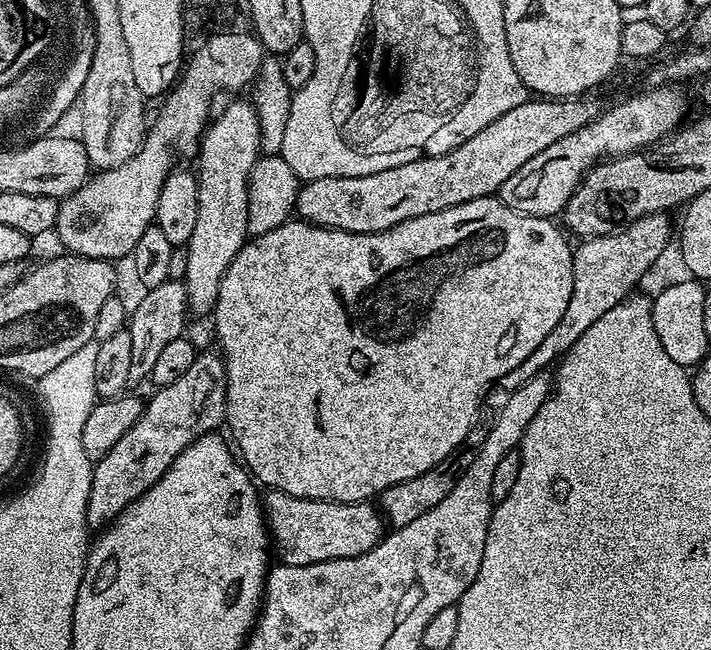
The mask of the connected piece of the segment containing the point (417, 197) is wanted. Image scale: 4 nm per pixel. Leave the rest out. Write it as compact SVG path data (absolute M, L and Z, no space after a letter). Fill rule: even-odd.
M530 98L522 102L522 106L514 106L514 110L506 110L506 114L502 114L502 118L494 118L494 122L486 126L486 130L478 130L474 138L466 138L462 146L446 154L423 156L420 160L406 162L390 170L378 170L378 174L307 181L297 194L295 215L310 224L321 224L324 228L337 228L343 232L381 232L390 230L390 226L398 226L398 222L422 218L422 214L434 214L438 210L470 202L474 198L499 193L502 182L506 182L506 178L510 178L514 170L526 166L526 162L534 158L534 154L542 154L542 150L546 150L546 146L554 146L558 138L567 138L569 134L582 130L582 126L586 126L591 120L599 118L602 104L588 99L592 98Z

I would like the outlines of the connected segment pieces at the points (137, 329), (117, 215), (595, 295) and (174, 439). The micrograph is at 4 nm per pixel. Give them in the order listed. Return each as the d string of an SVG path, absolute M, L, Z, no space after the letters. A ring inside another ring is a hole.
M167 279L164 284L154 286L143 293L144 297L131 309L126 331L130 334L130 381L147 381L154 370L154 361L160 351L174 338L185 335L184 323L190 320L188 295L181 281Z
M248 30L221 31L214 33L193 56L191 53L182 75L177 79L171 91L163 97L164 105L160 108L160 117L153 124L151 121L140 152L134 154L134 158L130 158L122 166L106 168L89 175L87 182L82 187L59 201L60 209L54 232L55 235L60 235L61 242L68 247L65 249L71 255L113 262L119 262L123 256L124 259L131 257L142 234L146 233L147 228L154 224L158 194L162 194L162 186L166 182L168 173L173 171L172 159L176 156L176 148L188 156L195 157L200 147L200 138L214 115L212 99L219 92L236 92L239 88L244 87L247 89L255 81L266 59L260 39Z
M655 212L641 220L625 223L623 227L605 236L589 236L581 239L575 245L572 253L574 266L574 290L570 290L570 303L562 318L558 318L554 330L542 338L542 346L522 362L522 366L514 366L510 374L499 380L499 387L511 390L522 386L530 378L534 378L545 370L551 369L565 352L606 314L606 310L614 310L614 306L624 303L632 288L648 271L652 264L660 260L660 255L668 248L668 243L674 240L674 220L667 212ZM580 244L580 245L579 245ZM632 288L632 289L631 289ZM552 364L552 365L551 365Z
M201 351L182 378L170 382L170 386L165 388L156 388L152 401L149 399L145 403L138 422L134 422L134 426L114 442L114 447L101 460L95 461L88 503L89 529L103 529L115 520L128 505L146 494L162 474L166 474L174 458L178 458L186 446L200 436L215 433L219 429L216 427L225 423L224 362L215 351L212 352Z

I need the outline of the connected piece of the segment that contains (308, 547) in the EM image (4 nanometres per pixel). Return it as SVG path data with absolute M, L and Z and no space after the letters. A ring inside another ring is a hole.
M268 490L263 493L262 503L274 552L290 566L310 566L338 558L354 558L366 554L386 535L386 521L377 505L339 504L329 500L307 500L285 492Z

